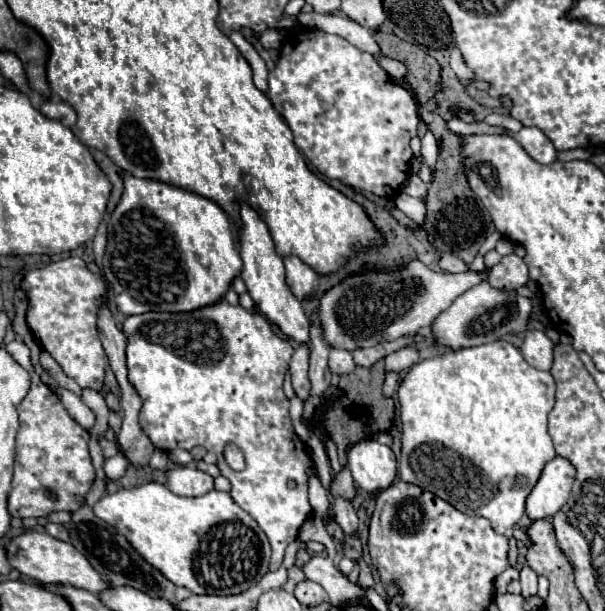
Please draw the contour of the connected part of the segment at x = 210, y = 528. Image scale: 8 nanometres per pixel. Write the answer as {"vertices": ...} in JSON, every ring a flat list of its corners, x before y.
{"vertices":[[146,483,104,495,92,511,114,525,164,577,196,595,238,595,268,573,268,537,226,491,214,489,200,497,180,497,166,485]]}

